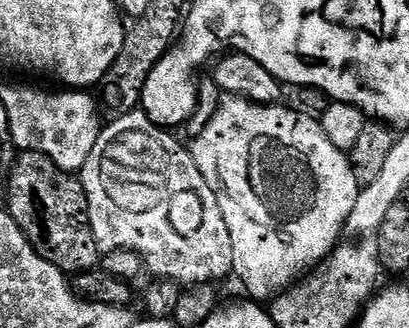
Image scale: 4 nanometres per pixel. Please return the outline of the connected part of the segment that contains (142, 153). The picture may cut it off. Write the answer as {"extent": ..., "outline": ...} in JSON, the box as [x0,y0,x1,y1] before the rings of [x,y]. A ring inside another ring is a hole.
{"extent":[80,112,234,288],"outline":[[[135,112],[124,114],[113,119],[114,123],[103,125],[102,133],[96,140],[96,148],[92,148],[92,156],[84,164],[80,172],[80,181],[88,208],[94,206],[94,223],[92,232],[99,251],[131,250],[144,260],[147,271],[155,279],[166,279],[178,283],[182,288],[205,286],[217,283],[217,278],[230,278],[234,268],[232,252],[232,236],[228,232],[228,224],[220,212],[220,204],[216,192],[208,188],[208,180],[196,168],[193,153],[186,150],[173,138],[169,129],[157,126],[147,114]],[[177,194],[195,194],[202,205],[202,223],[191,238],[185,238],[180,231],[174,230],[170,223],[170,209],[174,206]]]}

